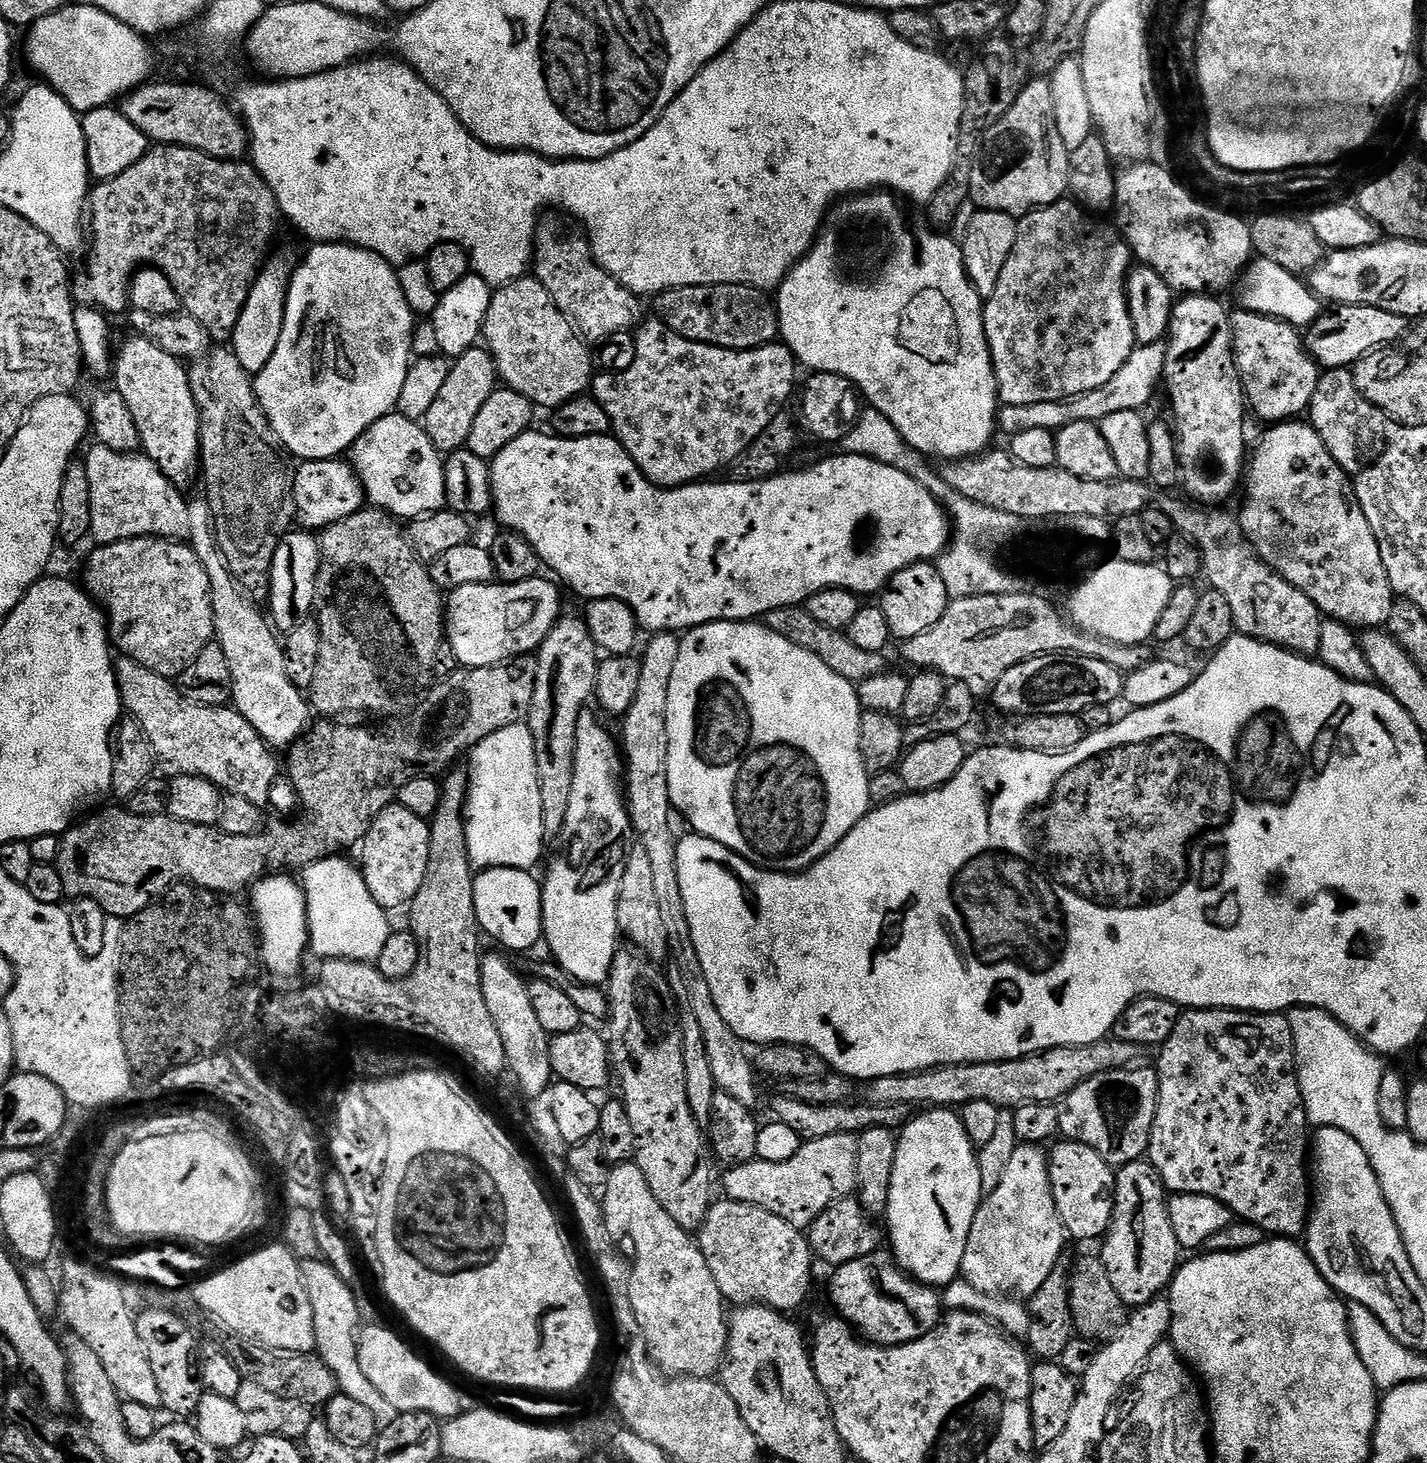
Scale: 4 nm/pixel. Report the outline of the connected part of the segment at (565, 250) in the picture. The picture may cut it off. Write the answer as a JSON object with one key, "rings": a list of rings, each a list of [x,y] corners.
{"rings":[[[548,210],[536,222],[536,238],[534,241],[534,275],[546,286],[550,298],[558,306],[558,310],[571,322],[573,328],[585,341],[599,342],[610,338],[610,334],[618,334],[635,329],[641,323],[640,304],[637,293],[621,284],[596,261],[592,246],[581,225],[573,217],[561,214],[556,210]]]}

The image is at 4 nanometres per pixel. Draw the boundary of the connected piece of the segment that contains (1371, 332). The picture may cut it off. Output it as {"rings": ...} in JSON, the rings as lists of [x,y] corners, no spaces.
{"rings":[[[1341,304],[1331,310],[1322,311],[1320,316],[1306,328],[1302,339],[1309,356],[1321,369],[1351,369],[1364,357],[1404,339],[1409,331],[1410,320],[1407,316],[1390,314],[1386,310],[1378,310],[1374,306]]]}

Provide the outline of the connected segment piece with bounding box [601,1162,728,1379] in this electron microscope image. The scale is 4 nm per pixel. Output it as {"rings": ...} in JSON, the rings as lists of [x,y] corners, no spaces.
{"rings":[[[634,1162],[615,1165],[607,1180],[607,1192],[601,1203],[607,1233],[613,1243],[629,1241],[633,1250],[632,1278],[630,1280],[630,1303],[638,1325],[643,1328],[650,1357],[665,1377],[709,1378],[715,1377],[723,1367],[728,1346],[728,1318],[724,1307],[726,1301],[718,1290],[718,1284],[710,1273],[699,1245],[691,1233],[677,1225],[674,1218],[663,1210],[654,1198],[645,1175]]]}

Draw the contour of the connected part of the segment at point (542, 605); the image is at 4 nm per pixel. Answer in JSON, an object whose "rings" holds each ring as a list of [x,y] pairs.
{"rings":[[[545,578],[505,584],[467,584],[451,589],[446,600],[446,644],[456,655],[456,664],[465,668],[494,666],[535,653],[562,615],[560,592]]]}

